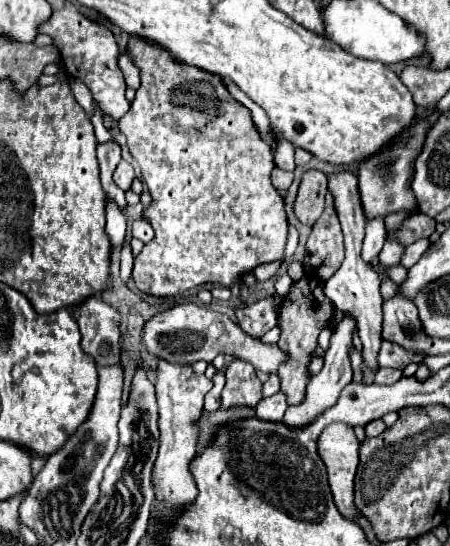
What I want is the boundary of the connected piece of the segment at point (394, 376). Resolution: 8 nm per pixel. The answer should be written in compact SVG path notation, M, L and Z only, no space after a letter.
M380 368L376 372L376 382L378 384L394 384L396 380L402 378L402 370L392 370L392 368Z

